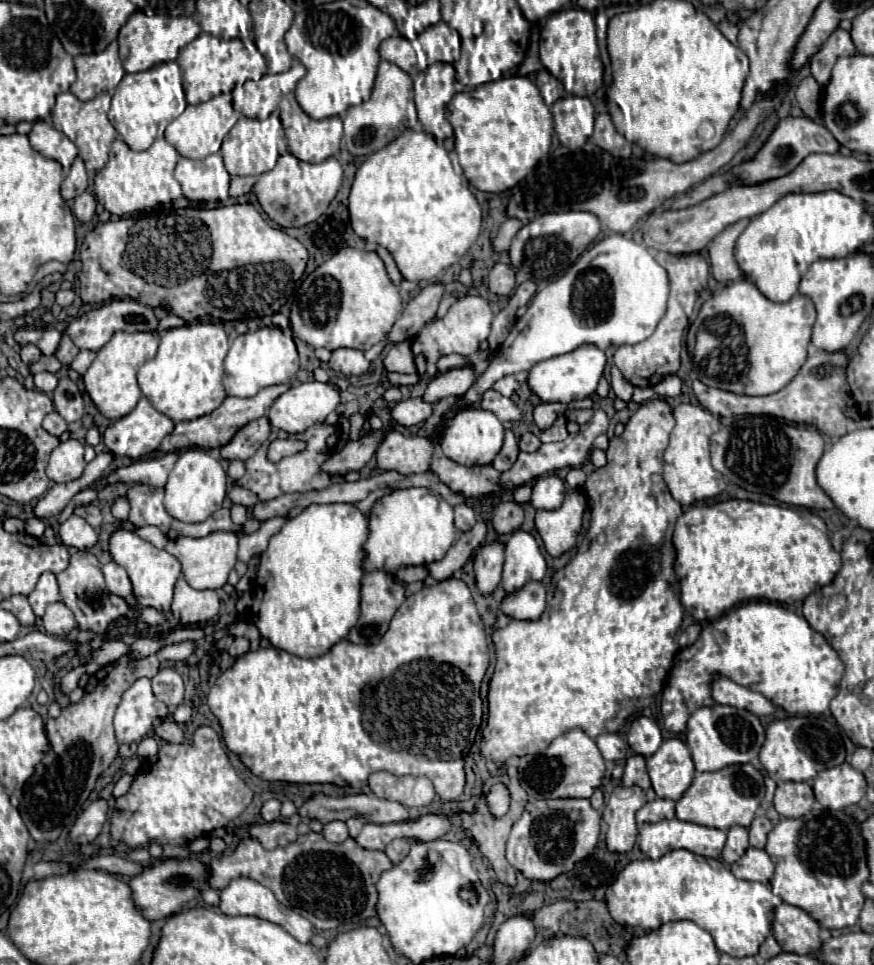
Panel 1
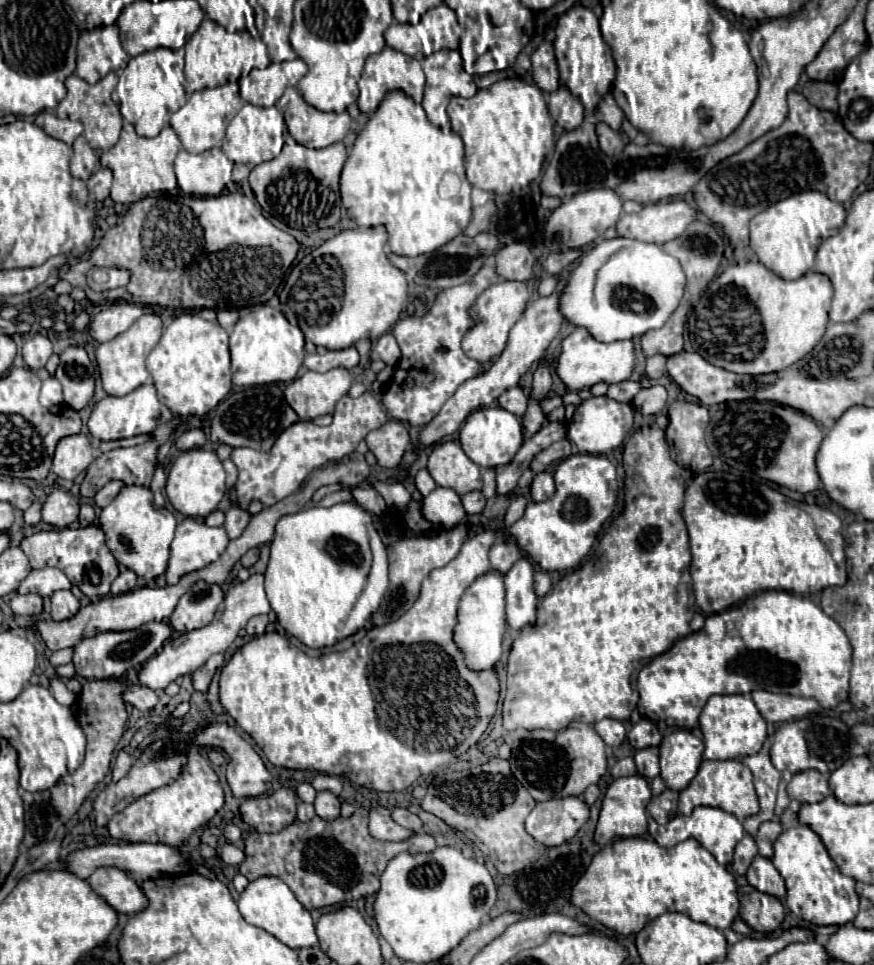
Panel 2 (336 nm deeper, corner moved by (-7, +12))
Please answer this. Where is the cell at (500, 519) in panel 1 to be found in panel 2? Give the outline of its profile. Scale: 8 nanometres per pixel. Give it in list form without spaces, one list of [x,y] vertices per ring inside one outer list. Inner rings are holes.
[[[498,541],[490,549],[490,565],[492,565],[492,569],[506,573],[512,567],[512,563],[516,563],[516,559],[520,559],[520,555],[522,553],[514,541]]]

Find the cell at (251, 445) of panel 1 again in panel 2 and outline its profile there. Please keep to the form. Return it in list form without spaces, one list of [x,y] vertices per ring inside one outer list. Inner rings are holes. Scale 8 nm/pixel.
[[[276,383],[246,387],[242,391],[228,395],[224,401],[218,403],[212,417],[210,439],[218,443],[226,443],[230,447],[252,447],[258,451],[270,451],[278,435],[296,421],[298,421],[298,415],[286,403],[282,389]]]

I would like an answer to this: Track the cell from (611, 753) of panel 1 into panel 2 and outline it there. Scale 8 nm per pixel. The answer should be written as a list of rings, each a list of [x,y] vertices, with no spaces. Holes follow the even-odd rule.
[[[602,719],[602,721],[598,721],[598,723],[594,725],[594,729],[596,729],[596,733],[604,739],[604,743],[606,743],[608,747],[618,747],[618,745],[622,745],[622,741],[624,741],[624,737],[626,737],[624,725],[622,725],[620,721],[616,721],[616,719]]]

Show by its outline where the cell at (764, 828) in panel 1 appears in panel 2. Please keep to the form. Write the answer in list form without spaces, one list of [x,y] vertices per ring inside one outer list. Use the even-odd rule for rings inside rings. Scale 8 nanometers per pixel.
[[[766,821],[760,825],[760,831],[756,835],[756,845],[760,849],[760,855],[772,857],[772,843],[778,839],[780,833],[782,833],[780,821]]]

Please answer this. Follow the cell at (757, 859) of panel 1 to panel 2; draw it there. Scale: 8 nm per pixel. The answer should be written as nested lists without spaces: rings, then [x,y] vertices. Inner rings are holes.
[[[756,855],[752,865],[748,867],[746,879],[752,887],[756,887],[762,893],[774,895],[778,899],[784,899],[786,895],[786,887],[784,887],[784,879],[780,877],[780,873],[776,871],[776,867],[772,865],[772,859]]]

